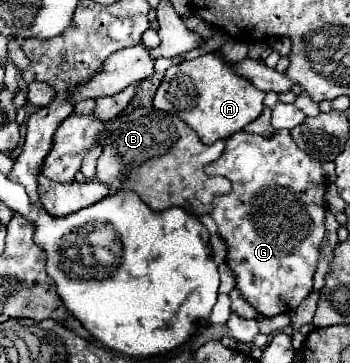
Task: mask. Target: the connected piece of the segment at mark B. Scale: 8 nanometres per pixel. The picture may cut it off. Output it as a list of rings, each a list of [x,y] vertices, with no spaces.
[[[137,107],[109,119],[105,123],[107,143],[97,159],[97,181],[105,183],[115,191],[135,191],[153,211],[165,211],[171,207],[181,207],[191,215],[211,213],[211,201],[215,195],[231,191],[229,179],[209,177],[203,167],[215,161],[223,149],[225,141],[215,141],[213,145],[203,145],[193,129],[187,127],[177,115],[159,111],[155,107]]]

